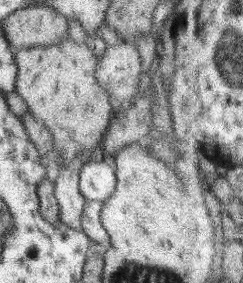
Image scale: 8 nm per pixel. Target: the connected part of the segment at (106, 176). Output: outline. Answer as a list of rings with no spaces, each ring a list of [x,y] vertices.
[[[89,158],[79,173],[79,190],[86,199],[104,201],[115,191],[116,168],[110,159]]]

